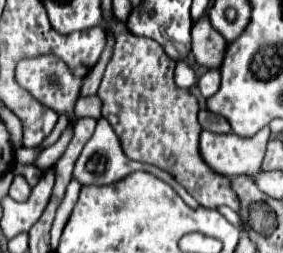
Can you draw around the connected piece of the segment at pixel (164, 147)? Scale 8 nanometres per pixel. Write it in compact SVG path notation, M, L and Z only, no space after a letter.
M113 17L111 23L115 35L113 57L105 69L97 97L101 99L101 115L111 123L117 133L123 153L133 161L157 165L175 177L203 207L229 205L237 211L239 199L231 191L231 181L223 175L215 175L199 155L199 133L197 121L197 99L173 83L175 61L147 37L133 35L123 23Z

